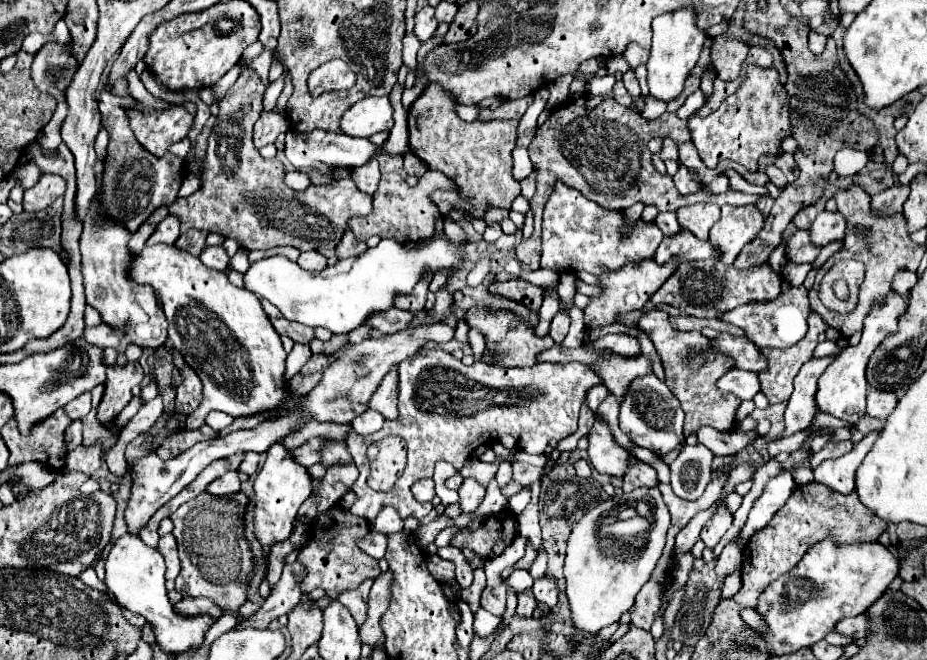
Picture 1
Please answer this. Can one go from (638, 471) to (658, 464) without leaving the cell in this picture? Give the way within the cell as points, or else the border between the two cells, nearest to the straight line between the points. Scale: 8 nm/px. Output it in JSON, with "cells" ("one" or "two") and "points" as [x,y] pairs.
{"cells":"two","points":[[634,449],[634,454],[639,459],[645,460],[646,463],[649,463],[656,470],[658,476],[658,483]]}

